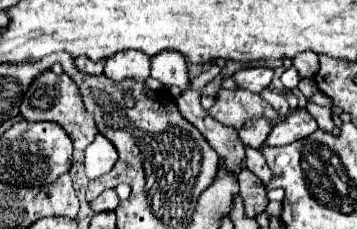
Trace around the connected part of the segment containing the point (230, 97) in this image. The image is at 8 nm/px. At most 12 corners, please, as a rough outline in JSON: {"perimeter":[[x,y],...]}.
{"perimeter":[[221,89],[209,115],[233,129],[285,121],[261,95]]}

